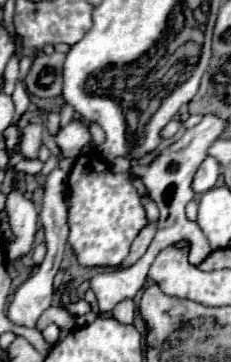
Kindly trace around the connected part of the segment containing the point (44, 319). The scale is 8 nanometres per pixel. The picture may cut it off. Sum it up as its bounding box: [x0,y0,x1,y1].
[37,306,77,330]

